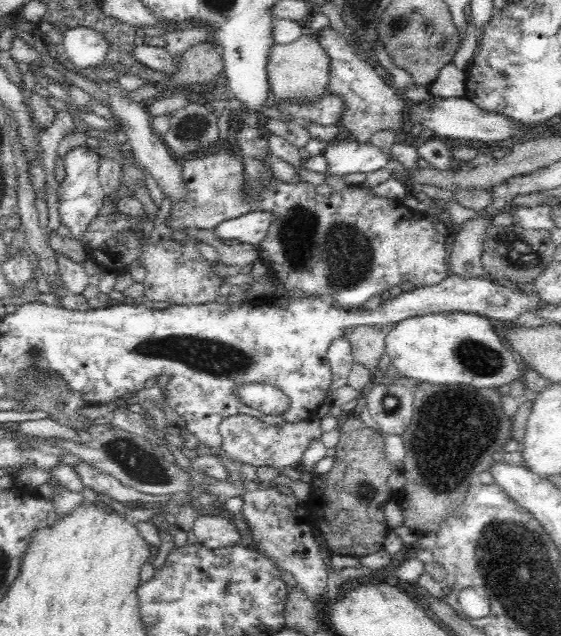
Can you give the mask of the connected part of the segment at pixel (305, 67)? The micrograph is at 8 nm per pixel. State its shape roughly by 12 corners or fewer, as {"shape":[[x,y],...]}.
{"shape":[[305,32],[273,44],[273,98],[311,103],[329,86],[329,54]]}

